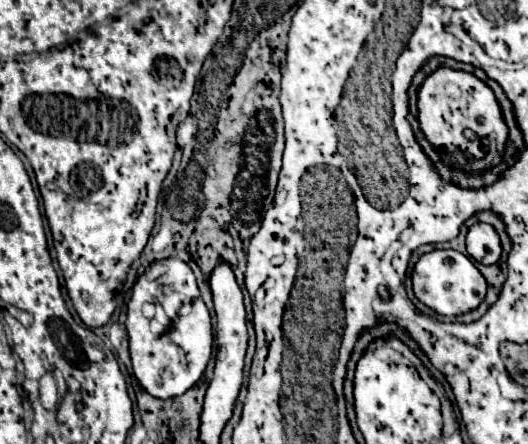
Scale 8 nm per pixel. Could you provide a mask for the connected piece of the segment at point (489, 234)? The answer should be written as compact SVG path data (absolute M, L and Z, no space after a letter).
M486 222L472 224L466 234L466 250L468 250L468 256L478 264L484 264L484 266L496 264L502 256L502 244L494 226Z

